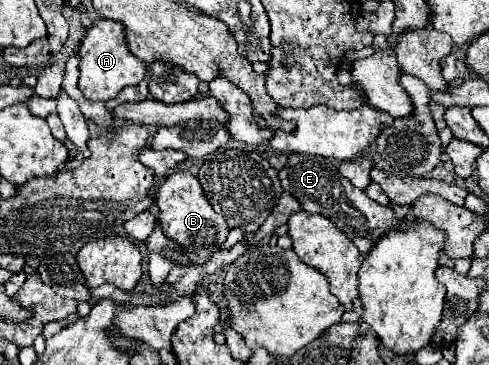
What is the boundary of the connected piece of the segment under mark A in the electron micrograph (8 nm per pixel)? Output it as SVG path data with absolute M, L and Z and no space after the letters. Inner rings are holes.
M100 18L86 32L80 44L80 80L78 86L88 100L108 102L126 86L136 86L144 78L146 64L130 54L124 38L124 24Z

